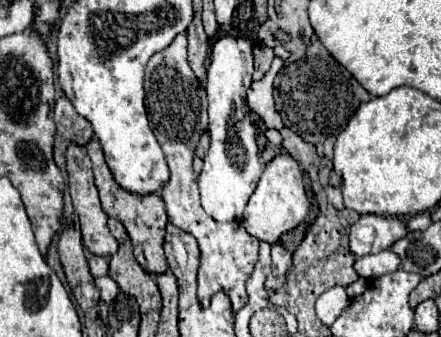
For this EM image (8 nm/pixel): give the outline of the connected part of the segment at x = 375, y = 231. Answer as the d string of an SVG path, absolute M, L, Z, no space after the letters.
M366 214L350 228L350 250L354 256L366 256L388 250L396 240L408 234L406 224L398 218Z

